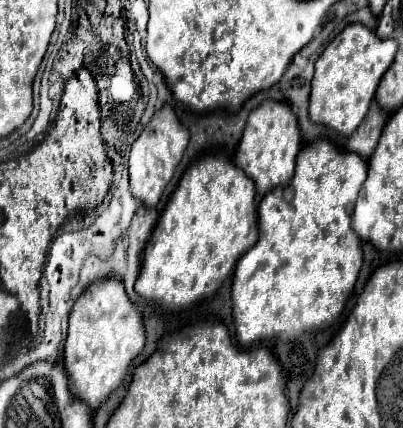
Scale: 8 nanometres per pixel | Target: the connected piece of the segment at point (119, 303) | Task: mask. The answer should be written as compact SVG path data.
M106 277L104 281L92 283L74 303L72 313L70 313L70 327L68 327L68 337L66 337L66 349L64 349L64 365L70 375L70 385L72 393L76 393L78 399L82 399L92 411L96 411L106 397L120 387L124 375L128 373L130 363L140 355L144 349L144 323L142 323L142 313L136 309L136 305L128 299L124 291L124 283L118 277Z

